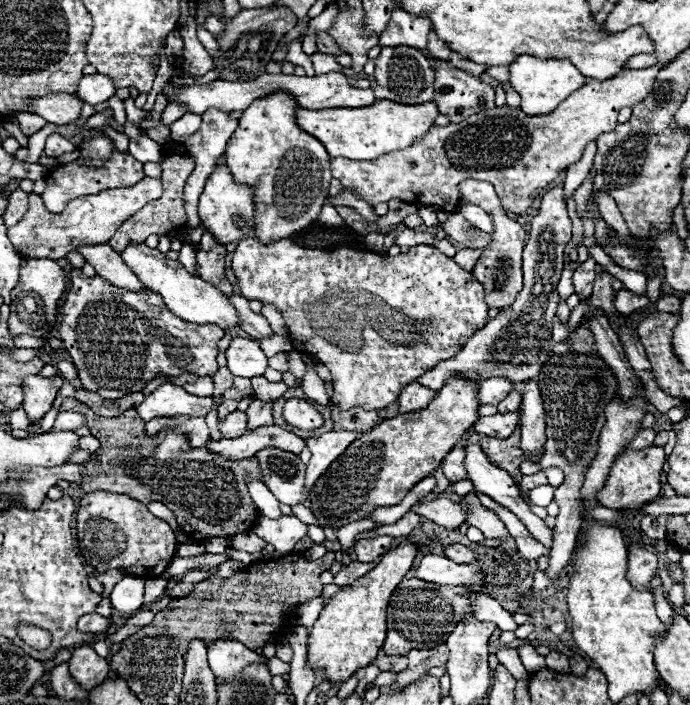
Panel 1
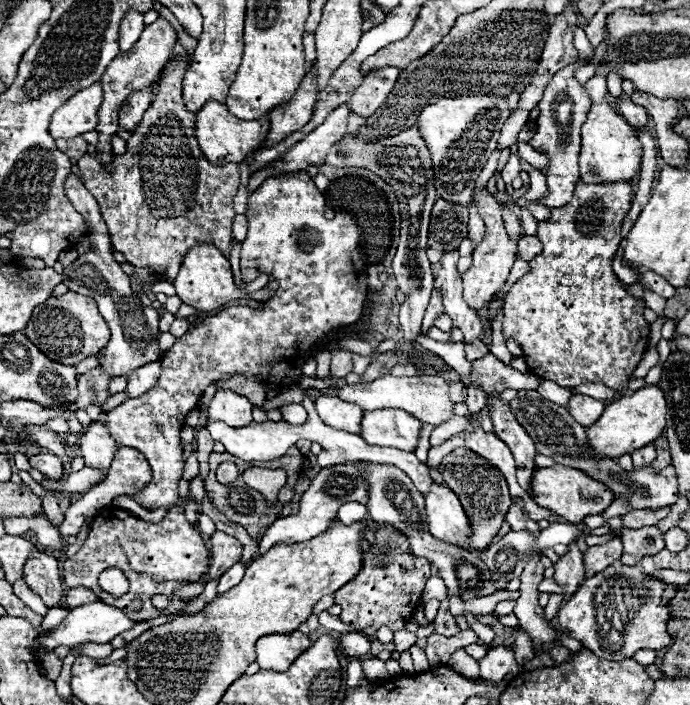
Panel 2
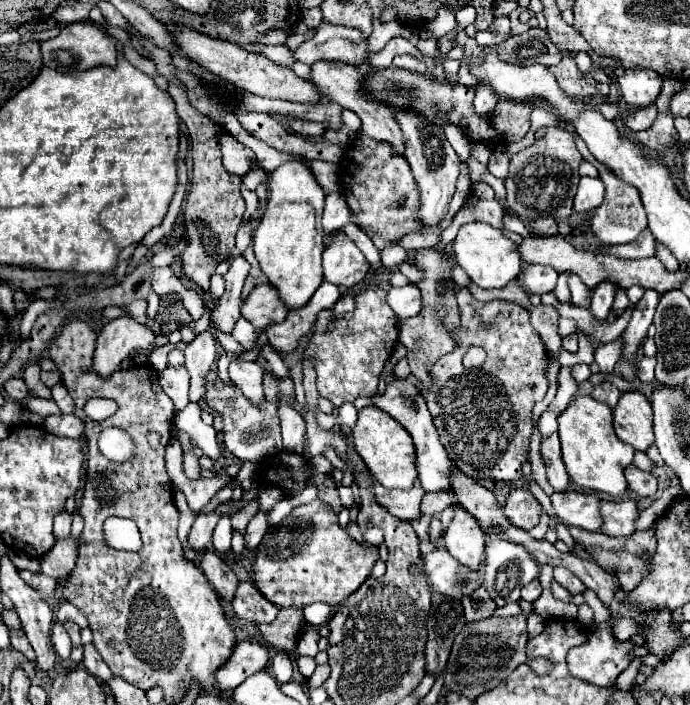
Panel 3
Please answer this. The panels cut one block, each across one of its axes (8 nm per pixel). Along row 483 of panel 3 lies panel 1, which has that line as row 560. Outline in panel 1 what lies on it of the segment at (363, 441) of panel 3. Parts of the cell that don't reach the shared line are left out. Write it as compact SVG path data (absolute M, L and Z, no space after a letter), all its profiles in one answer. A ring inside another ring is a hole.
M404 536L396 548L390 548L380 556L380 562L366 576L354 580L350 586L342 586L322 608L308 636L308 666L322 668L324 678L330 682L348 680L358 668L372 664L386 638L386 608L392 592L404 580L416 558L418 542Z

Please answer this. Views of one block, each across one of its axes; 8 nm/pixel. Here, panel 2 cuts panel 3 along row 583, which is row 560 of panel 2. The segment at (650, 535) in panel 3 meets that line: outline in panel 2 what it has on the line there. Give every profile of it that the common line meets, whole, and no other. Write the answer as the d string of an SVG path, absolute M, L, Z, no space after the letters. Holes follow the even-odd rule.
M644 526L642 530L622 530L624 552L620 556L622 564L638 564L644 556L658 554L664 548L662 532L656 526Z

